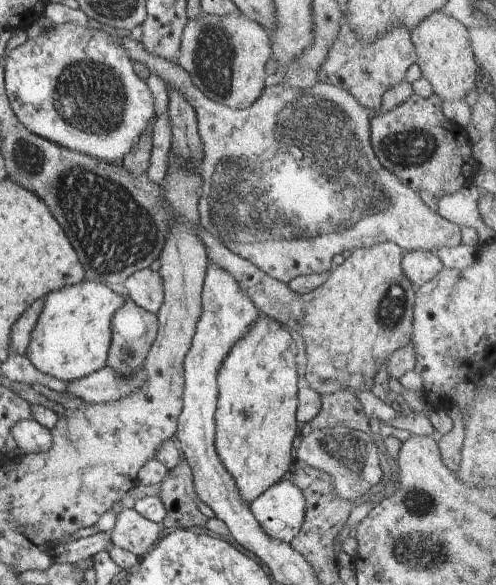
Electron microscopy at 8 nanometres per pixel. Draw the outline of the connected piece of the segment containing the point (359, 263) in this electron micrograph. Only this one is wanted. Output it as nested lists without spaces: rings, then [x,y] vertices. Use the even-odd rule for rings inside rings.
[[[381,242],[380,244],[359,248],[352,251],[352,254],[341,263],[340,266],[334,267],[330,271],[330,276],[325,283],[322,283],[318,288],[315,288],[309,293],[303,294],[301,301],[301,309],[303,309],[303,317],[305,317],[305,324],[297,324],[297,332],[303,337],[306,345],[306,356],[308,359],[307,371],[305,371],[305,379],[307,383],[313,387],[319,395],[335,392],[340,386],[341,389],[367,389],[369,391],[371,386],[375,383],[373,379],[378,374],[378,369],[383,364],[387,363],[388,359],[395,353],[395,351],[403,349],[412,343],[412,327],[414,320],[414,303],[416,298],[416,288],[412,281],[403,273],[401,267],[401,258],[405,251],[399,247],[399,244],[393,242]]]

